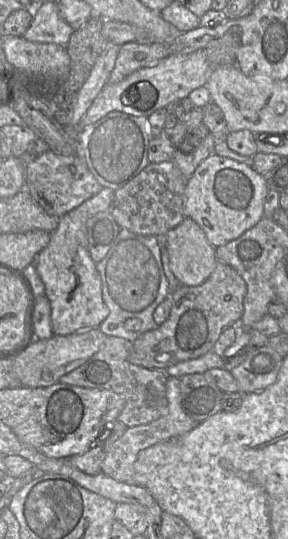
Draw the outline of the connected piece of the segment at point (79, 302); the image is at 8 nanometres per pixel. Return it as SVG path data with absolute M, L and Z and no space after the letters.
M102 188L97 195L62 216L57 228L51 232L49 244L35 259L36 271L50 302L54 335L68 335L99 327L109 315L109 309L103 301L101 277L89 253L86 223L92 216L111 210L114 199L114 190Z

